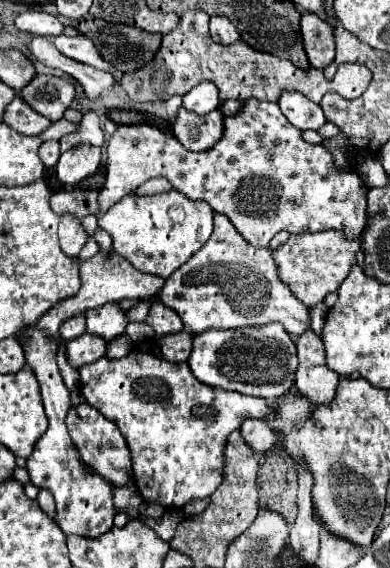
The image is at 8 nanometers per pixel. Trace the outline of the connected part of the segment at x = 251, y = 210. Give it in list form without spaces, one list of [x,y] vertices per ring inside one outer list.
[[[249,99],[249,101],[243,101],[241,109],[231,115],[231,117],[225,117],[225,125],[223,125],[223,137],[221,141],[207,149],[207,151],[201,151],[201,153],[193,153],[189,149],[185,149],[173,135],[169,133],[163,133],[159,131],[157,127],[151,127],[151,125],[119,125],[117,131],[111,135],[109,139],[109,145],[107,145],[107,181],[105,181],[105,187],[101,189],[99,193],[99,203],[101,203],[101,211],[97,213],[97,217],[101,217],[107,207],[115,205],[119,199],[123,199],[125,195],[133,193],[139,185],[143,185],[145,181],[153,179],[153,177],[165,177],[177,191],[185,193],[189,199],[201,199],[201,201],[207,201],[211,205],[211,209],[215,213],[223,213],[233,225],[235,229],[243,235],[243,239],[255,247],[269,247],[269,241],[279,233],[279,231],[289,231],[289,233],[317,233],[317,231],[327,231],[327,229],[335,229],[335,231],[341,231],[345,235],[345,239],[359,239],[363,227],[365,227],[365,195],[367,195],[367,189],[363,187],[363,181],[361,177],[349,167],[335,167],[335,159],[331,155],[331,151],[323,145],[311,145],[307,141],[303,141],[301,137],[301,131],[297,131],[297,127],[293,127],[285,115],[281,115],[281,109],[277,103],[269,103],[269,101],[259,101],[259,99]]]

